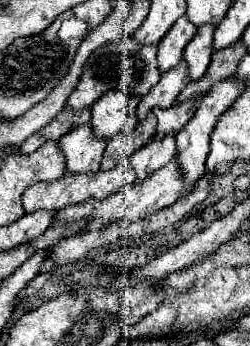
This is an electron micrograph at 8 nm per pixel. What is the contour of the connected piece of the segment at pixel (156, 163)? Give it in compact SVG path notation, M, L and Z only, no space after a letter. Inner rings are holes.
M167 136L167 140L151 140L151 144L143 146L143 150L135 152L135 156L131 158L133 170L137 174L135 184L139 180L143 182L149 174L169 164L173 156L175 156L175 138L173 136Z

